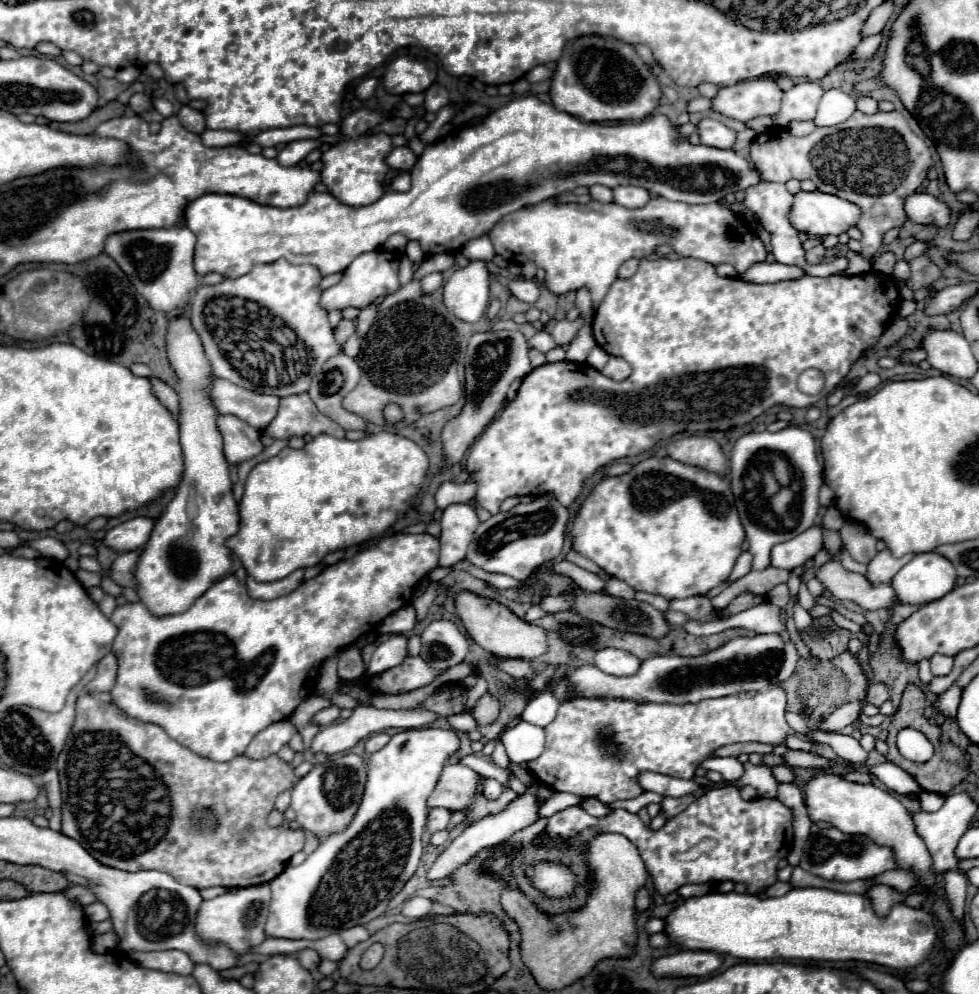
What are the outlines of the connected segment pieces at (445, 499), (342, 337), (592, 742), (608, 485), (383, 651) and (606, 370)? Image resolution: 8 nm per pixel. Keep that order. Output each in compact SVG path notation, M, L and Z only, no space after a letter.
M466 480L466 482L444 482L438 492L436 492L436 506L440 510L444 510L450 504L456 502L470 502L474 498L476 492L474 480Z
M340 320L340 324L338 324L336 330L334 330L336 340L338 340L340 344L344 344L352 332L354 332L354 324L352 324L350 320Z
M778 686L750 696L738 694L738 696L704 700L686 706L636 704L630 700L596 700L596 698L562 700L556 718L544 728L546 748L536 760L528 762L528 768L538 778L540 784L558 792L572 792L580 798L598 798L604 804L616 800L628 800L642 794L642 788L636 782L636 776L642 770L690 780L694 776L696 766L702 760L706 760L712 750L720 746L734 742L760 742L770 746L784 744L786 736L794 734L794 730L788 726L784 718L784 712L786 712L786 694Z
M650 456L640 464L634 464L630 472L604 478L590 490L574 514L570 538L572 548L590 558L606 574L624 580L634 590L674 600L706 594L730 576L732 566L742 552L744 528L728 480L668 456Z
M394 634L388 640L384 640L382 644L378 644L376 652L370 658L368 664L368 674L380 674L384 670L390 670L398 664L402 664L402 660L408 656L408 638L404 634Z
M610 356L608 364L602 368L602 374L612 378L612 380L626 380L630 376L630 372L632 372L630 364L618 356Z

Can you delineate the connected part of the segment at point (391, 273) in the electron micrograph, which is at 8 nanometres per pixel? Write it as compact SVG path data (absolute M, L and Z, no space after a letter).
M374 250L374 252L366 252L362 256L358 256L348 268L346 268L346 276L340 280L340 284L328 288L322 294L320 304L326 310L334 310L334 308L346 308L346 306L354 306L354 308L364 308L370 302L374 302L380 296L388 296L394 294L396 290L400 290L402 284L398 280L398 256L386 250Z

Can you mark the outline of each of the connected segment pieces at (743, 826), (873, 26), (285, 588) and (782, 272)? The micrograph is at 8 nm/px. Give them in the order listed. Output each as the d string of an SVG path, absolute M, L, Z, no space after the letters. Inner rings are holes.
M734 786L706 792L684 812L668 818L660 830L652 830L650 826L643 824L638 814L622 808L614 809L610 816L596 818L590 816L582 806L570 806L548 818L548 824L540 838L558 836L560 840L568 840L590 826L596 826L600 832L626 836L638 848L652 876L654 890L662 896L668 896L688 882L704 884L726 880L742 882L746 884L746 892L760 894L764 888L772 886L778 880L778 862L786 856L786 846L790 846L792 842L792 810L788 806L784 806L776 798L756 798L746 802ZM704 838L710 840L710 848L706 854L700 854L690 862L678 860L678 854L696 848Z
M884 2L884 4L880 4L878 8L874 8L874 12L870 12L868 20L866 20L864 26L862 26L862 36L878 34L878 32L884 28L884 24L888 22L892 10L894 10L892 2Z
M296 570L290 576L286 576L282 580L272 580L272 582L256 582L252 576L246 576L246 588L252 598L274 600L274 598L290 594L294 588L298 588L298 584L302 584L302 580L304 580L302 576L304 576L304 570Z
M760 262L754 264L748 272L742 274L742 280L754 282L754 284L764 284L764 282L780 282L780 280L790 280L790 278L800 278L804 272L798 266L784 266L778 262Z

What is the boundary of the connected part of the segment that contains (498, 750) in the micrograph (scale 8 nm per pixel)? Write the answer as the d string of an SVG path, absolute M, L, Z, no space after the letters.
M498 742L496 744L496 748L494 748L494 752L492 752L492 762L496 764L496 766L500 766L500 768L508 768L508 756L506 756L506 752L504 752L504 746L502 746L502 742Z

